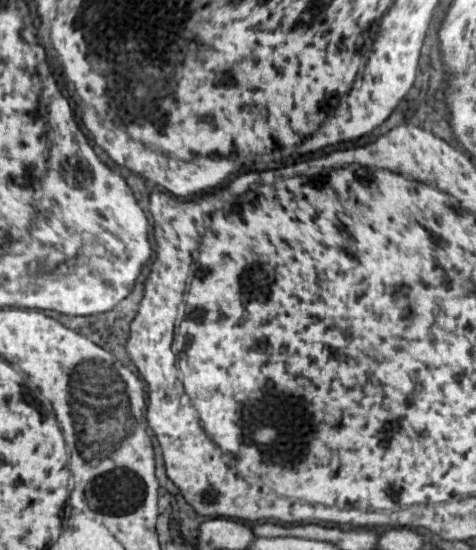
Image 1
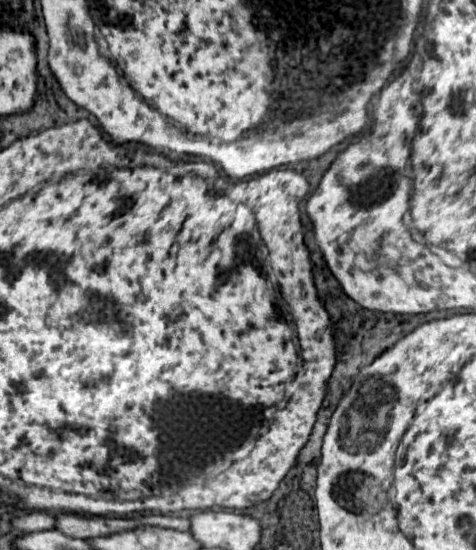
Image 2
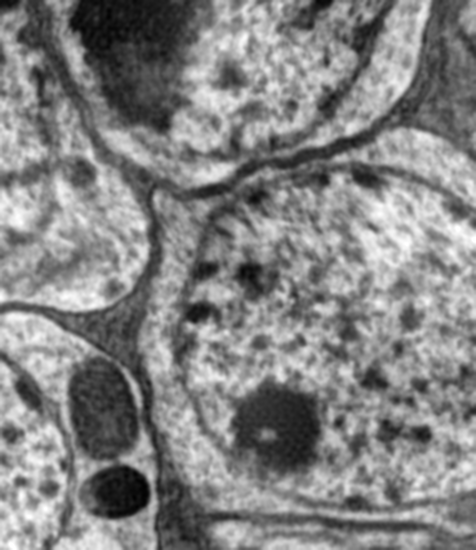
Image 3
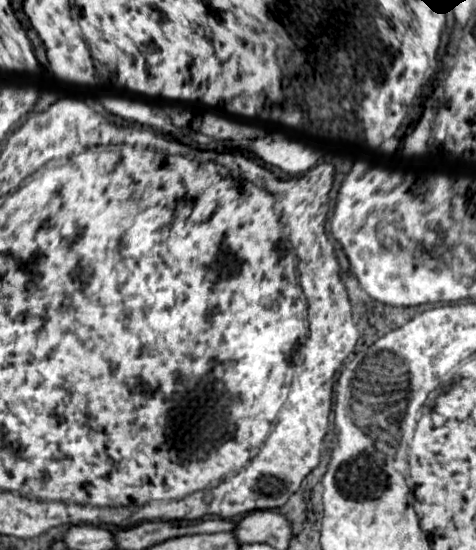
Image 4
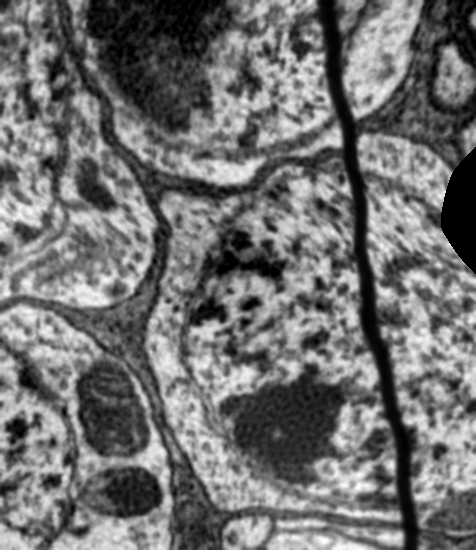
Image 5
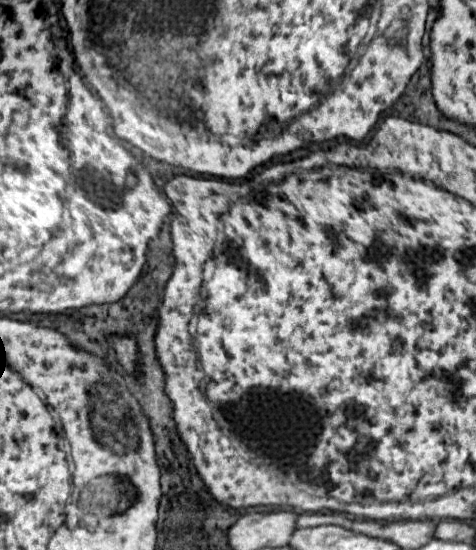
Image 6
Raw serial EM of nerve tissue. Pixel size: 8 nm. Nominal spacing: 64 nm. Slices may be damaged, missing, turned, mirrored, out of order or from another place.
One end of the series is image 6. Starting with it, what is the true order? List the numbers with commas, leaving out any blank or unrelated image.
6, 2, 5, 3, 1, 4

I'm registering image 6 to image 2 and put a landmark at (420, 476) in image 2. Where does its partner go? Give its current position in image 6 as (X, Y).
(41, 474)

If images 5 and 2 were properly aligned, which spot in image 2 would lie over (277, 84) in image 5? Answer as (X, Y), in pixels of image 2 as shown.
(206, 79)

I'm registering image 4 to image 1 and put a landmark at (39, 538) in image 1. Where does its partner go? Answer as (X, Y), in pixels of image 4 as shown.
(438, 526)

